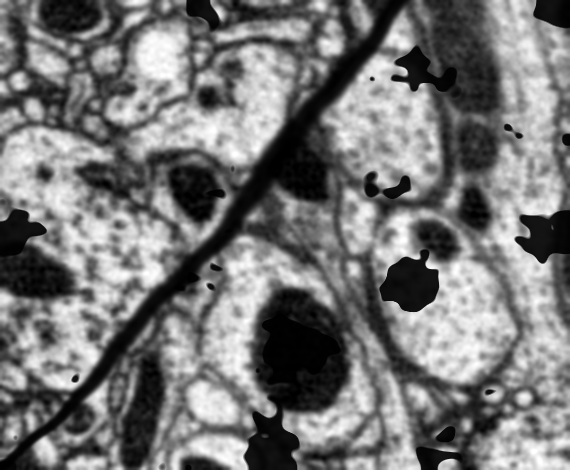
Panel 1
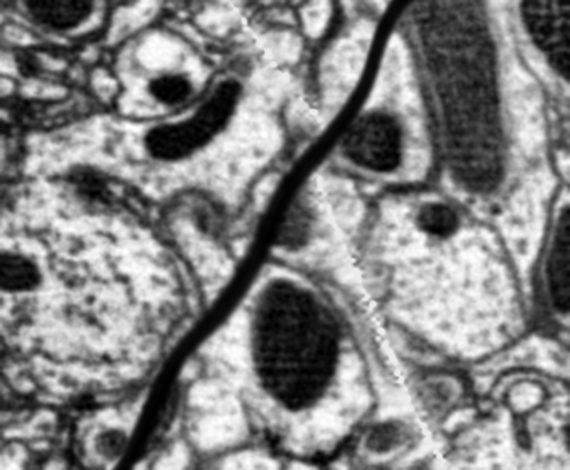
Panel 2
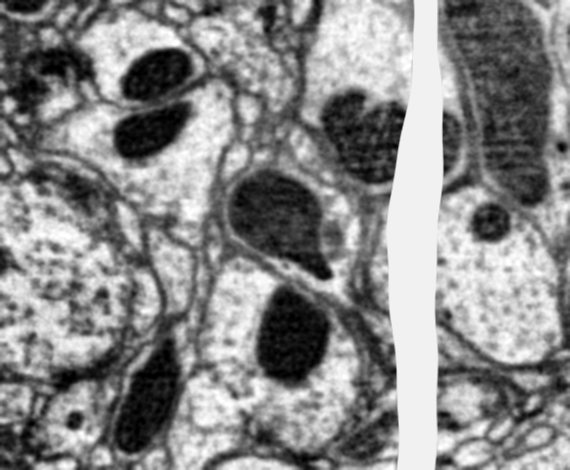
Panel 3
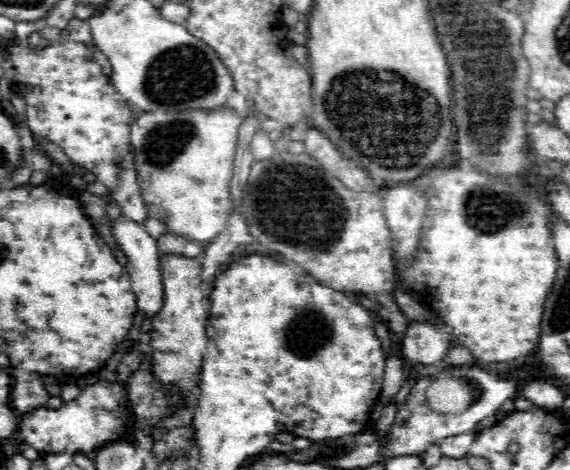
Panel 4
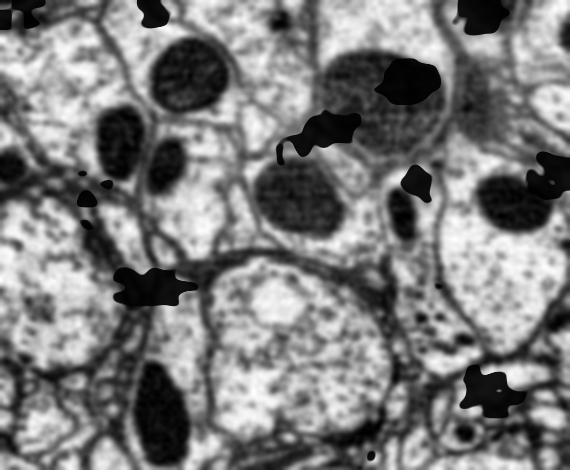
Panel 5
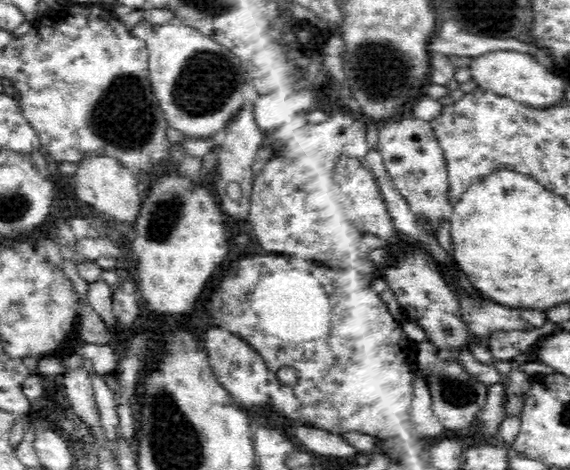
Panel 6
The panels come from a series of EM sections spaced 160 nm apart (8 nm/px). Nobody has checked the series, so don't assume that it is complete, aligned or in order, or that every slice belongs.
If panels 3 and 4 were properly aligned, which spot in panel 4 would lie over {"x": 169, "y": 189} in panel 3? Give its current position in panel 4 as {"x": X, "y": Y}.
{"x": 186, "y": 189}

